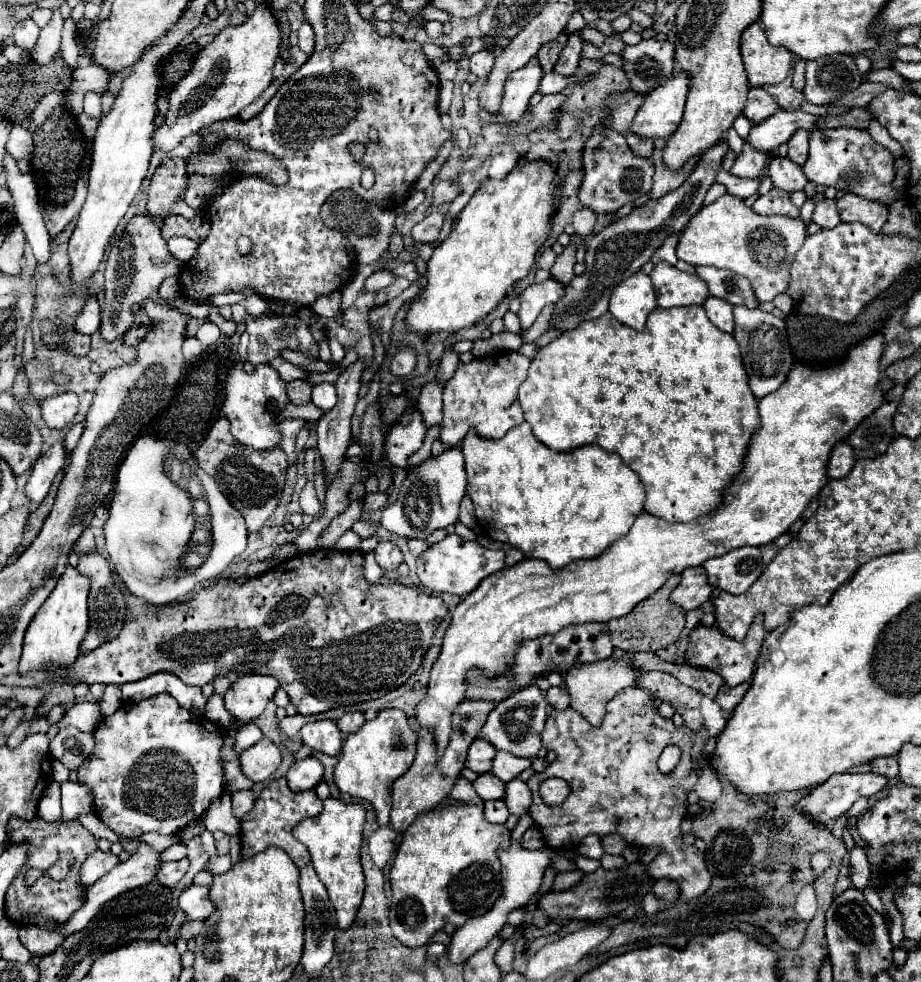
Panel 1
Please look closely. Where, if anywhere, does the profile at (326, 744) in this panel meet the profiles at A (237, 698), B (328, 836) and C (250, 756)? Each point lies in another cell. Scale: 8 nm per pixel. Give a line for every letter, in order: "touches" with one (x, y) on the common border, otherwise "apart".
A: apart
B: apart
C: apart

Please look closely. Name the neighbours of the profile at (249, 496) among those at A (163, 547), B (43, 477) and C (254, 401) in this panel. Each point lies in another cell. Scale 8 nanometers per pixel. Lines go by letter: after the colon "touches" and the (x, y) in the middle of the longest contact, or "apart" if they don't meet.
A: touches (221, 491)
B: apart
C: touches (240, 442)

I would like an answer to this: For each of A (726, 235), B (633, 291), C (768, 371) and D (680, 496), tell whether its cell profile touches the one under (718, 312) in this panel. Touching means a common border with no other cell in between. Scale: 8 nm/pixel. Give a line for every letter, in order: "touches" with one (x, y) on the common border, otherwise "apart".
A: apart
B: apart
C: touches (733, 319)
D: touches (713, 323)

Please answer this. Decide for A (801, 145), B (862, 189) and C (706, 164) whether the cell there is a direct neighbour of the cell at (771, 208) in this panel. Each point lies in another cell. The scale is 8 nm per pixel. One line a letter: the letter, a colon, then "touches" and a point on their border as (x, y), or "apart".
A: apart
B: apart
C: apart

